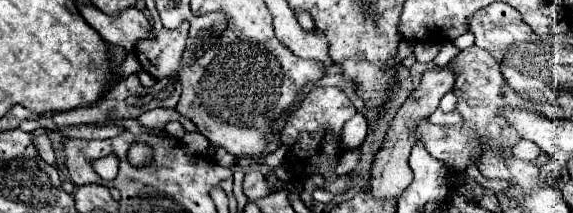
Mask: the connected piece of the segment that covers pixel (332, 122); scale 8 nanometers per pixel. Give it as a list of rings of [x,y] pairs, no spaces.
[[[314,87],[306,93],[302,103],[288,115],[286,125],[280,131],[280,141],[288,149],[284,165],[288,167],[292,181],[304,185],[306,179],[318,173],[324,177],[324,189],[334,195],[340,195],[352,187],[350,175],[336,175],[334,171],[342,157],[342,125],[352,119],[354,113],[356,107],[338,87]]]

